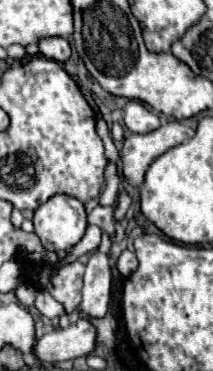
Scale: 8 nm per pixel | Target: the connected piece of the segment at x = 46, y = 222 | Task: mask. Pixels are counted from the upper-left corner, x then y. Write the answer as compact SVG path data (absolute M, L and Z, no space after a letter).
M56 194L34 212L34 232L46 250L62 252L76 246L86 232L86 208L78 198Z

